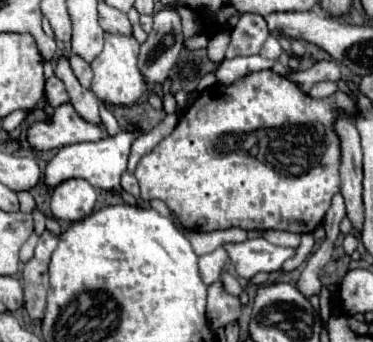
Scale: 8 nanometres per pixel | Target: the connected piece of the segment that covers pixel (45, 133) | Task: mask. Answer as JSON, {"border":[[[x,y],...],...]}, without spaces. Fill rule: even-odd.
{"border":[[[70,102],[58,106],[52,118],[35,122],[28,128],[28,144],[36,152],[48,152],[86,140],[102,140],[102,136],[102,128],[86,122]]]}

